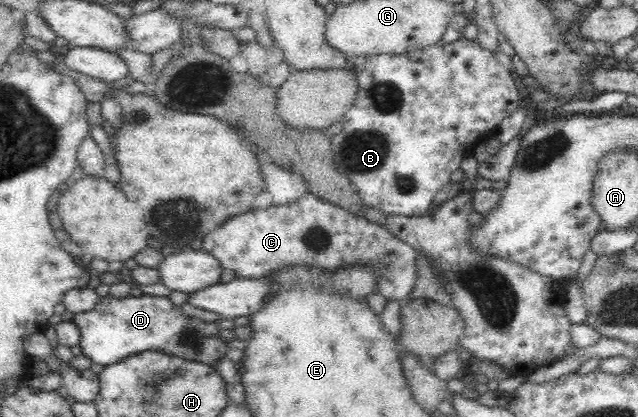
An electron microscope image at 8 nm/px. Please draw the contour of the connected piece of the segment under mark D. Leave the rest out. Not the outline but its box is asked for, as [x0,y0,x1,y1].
[71,294,230,367]

